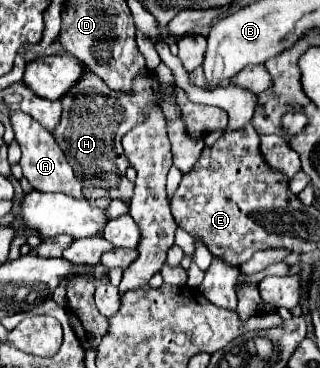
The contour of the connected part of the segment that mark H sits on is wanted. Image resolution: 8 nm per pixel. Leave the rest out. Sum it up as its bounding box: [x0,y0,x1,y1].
[54,71,162,199]

